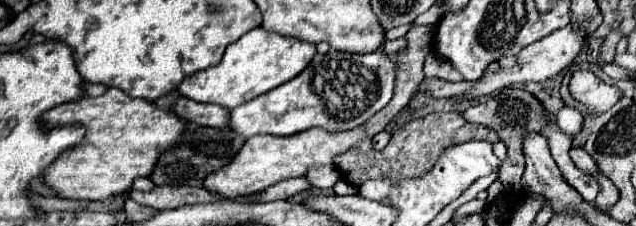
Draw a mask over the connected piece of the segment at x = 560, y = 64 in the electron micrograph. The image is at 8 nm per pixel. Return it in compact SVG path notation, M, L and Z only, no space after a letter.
M565 25L557 31L553 31L551 35L539 39L537 43L525 47L517 57L519 57L519 63L515 67L509 67L509 69L501 69L499 73L495 75L483 75L483 79L473 87L473 91L469 91L465 97L467 99L475 99L475 97L485 97L485 95L491 95L495 93L497 89L503 89L503 87L509 87L509 85L525 85L529 81L545 81L545 79L551 79L551 77L557 77L563 69L567 69L573 59L579 55L579 51L583 49L585 45L585 37L583 33L579 31L579 27L575 25Z

